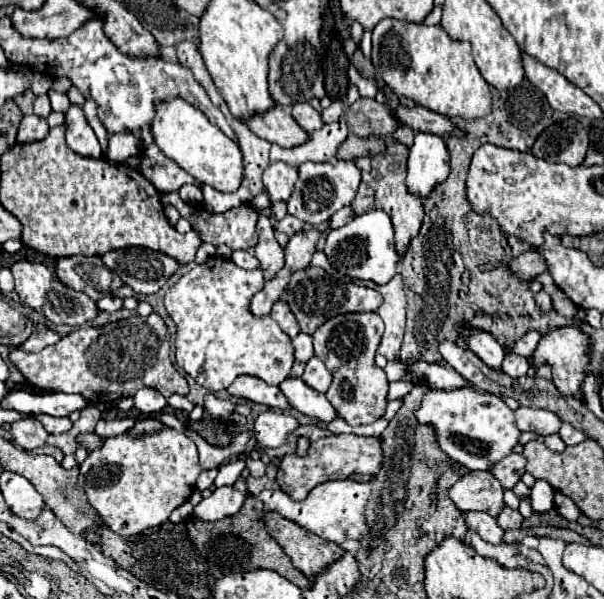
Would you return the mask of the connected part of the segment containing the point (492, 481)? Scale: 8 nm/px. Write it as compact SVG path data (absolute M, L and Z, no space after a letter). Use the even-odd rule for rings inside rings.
M470 471L448 489L448 497L460 511L488 511L496 517L502 507L502 485L490 471Z

